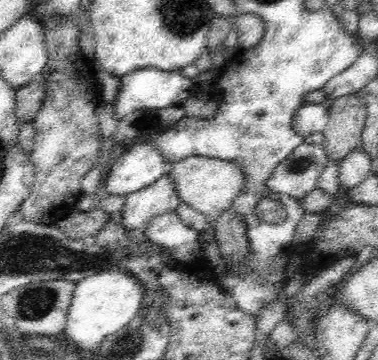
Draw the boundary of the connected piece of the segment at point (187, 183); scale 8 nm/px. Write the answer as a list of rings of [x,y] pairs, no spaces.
[[[191,154],[171,163],[168,172],[172,179],[175,191],[185,204],[205,215],[206,223],[211,227],[211,222],[231,206],[234,198],[244,190],[246,179],[241,169],[234,162],[211,158],[210,156],[197,156]]]

